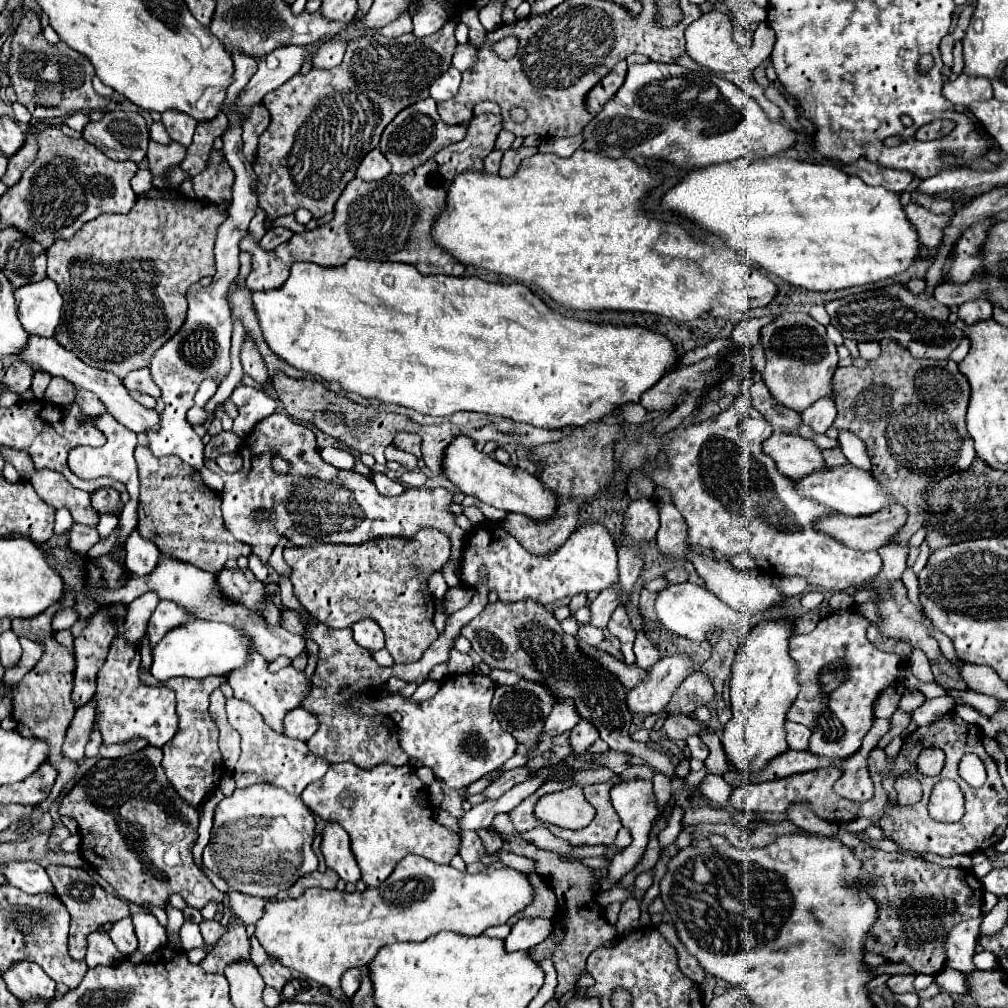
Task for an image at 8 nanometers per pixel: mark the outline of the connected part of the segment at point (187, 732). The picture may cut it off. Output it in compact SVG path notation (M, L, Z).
M207 676L201 680L176 677L167 680L165 684L177 692L177 714L179 714L179 730L171 742L163 746L165 758L163 768L175 790L187 804L199 808L203 800L219 786L223 776L223 758L217 746L219 728L209 716L209 694L227 682L225 676Z

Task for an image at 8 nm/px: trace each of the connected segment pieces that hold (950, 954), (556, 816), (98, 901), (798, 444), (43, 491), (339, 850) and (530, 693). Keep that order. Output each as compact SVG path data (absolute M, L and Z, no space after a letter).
M985 892L987 898L981 906L981 914L979 918L973 918L973 920L967 920L967 922L959 922L957 926L953 926L949 930L949 934L945 936L943 940L943 948L945 948L945 966L949 968L955 968L963 974L967 972L973 972L975 970L975 964L973 964L973 954L975 954L975 946L977 946L977 940L979 940L979 928L981 928L981 922L985 918L985 914L989 910L993 910L993 906L997 904L997 896L993 896L991 892Z
M597 768L595 772L579 772L579 776L563 776L563 780L573 782L571 788L543 796L535 806L537 818L563 828L585 828L593 820L595 809L585 800L583 786L607 782L609 778L613 778L613 772L603 772L603 768Z
M49 866L47 874L51 876L55 884L55 892L59 900L65 904L65 908L71 914L71 930L69 930L69 955L75 960L83 960L87 952L87 936L95 932L105 922L117 922L121 918L129 916L129 906L125 900L119 900L117 896L107 894L93 876L87 876L87 872L79 872L79 868L67 868L67 866Z
M773 432L773 436L763 444L763 450L791 480L801 480L825 468L821 448L813 440L801 438L797 434Z
M51 470L35 472L31 484L35 492L39 492L39 498L45 504L53 506L55 510L67 508L77 524L87 524L87 526L99 524L99 514L91 508L91 494L79 492L75 486L63 480L59 472L51 472Z
M327 824L323 830L323 844L321 844L325 862L331 870L339 874L345 882L357 882L361 878L357 860L349 848L349 836L343 832L339 824Z
M519 680L513 686L497 686L495 696L493 696L493 712L495 712L501 728L507 730L519 744L535 746L541 736L543 720L549 716L555 702L557 700L541 684L533 684L529 680Z

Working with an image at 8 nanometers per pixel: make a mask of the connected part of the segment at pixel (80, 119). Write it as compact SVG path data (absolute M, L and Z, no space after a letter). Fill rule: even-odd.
M75 114L75 116L67 116L67 120L65 120L65 124L71 128L71 130L77 130L77 132L83 132L83 128L85 128L85 124L89 122L89 118L87 118L87 114Z

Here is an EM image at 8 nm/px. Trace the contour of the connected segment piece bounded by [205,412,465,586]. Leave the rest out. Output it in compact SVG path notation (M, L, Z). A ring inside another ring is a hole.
M283 412L257 422L237 454L243 458L243 466L235 474L218 470L213 460L205 460L205 466L219 474L225 482L223 488L223 516L229 532L241 542L249 544L253 554L267 564L273 548L277 546L277 534L285 536L293 546L325 544L363 544L377 538L403 538L411 540L421 528L437 528L451 540L451 556L443 566L447 586L459 584L457 560L465 544L465 530L455 526L453 514L447 510L453 494L445 488L409 488L399 496L383 496L375 484L359 472L337 470L323 462L315 434L303 424L293 422ZM275 458L289 462L289 470L279 474L271 468ZM269 512L269 516L265 516ZM247 534L247 540L243 540ZM339 534L341 538L331 538Z

